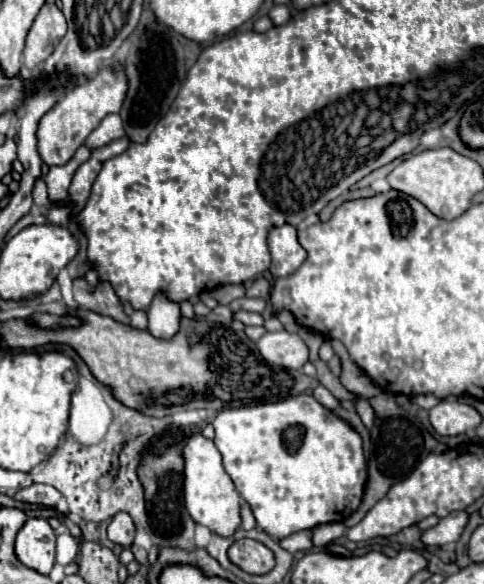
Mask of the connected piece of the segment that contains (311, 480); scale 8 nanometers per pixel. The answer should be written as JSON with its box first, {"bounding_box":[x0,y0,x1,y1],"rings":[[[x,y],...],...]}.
{"bounding_box":[213,393,367,543],"rings":[[[303,393],[301,397],[287,397],[277,403],[223,409],[215,417],[213,427],[213,441],[223,455],[223,467],[231,477],[239,497],[249,503],[257,519],[257,527],[271,535],[271,539],[277,543],[283,537],[303,529],[313,529],[331,521],[345,521],[359,507],[367,483],[361,437],[313,397]]]}

